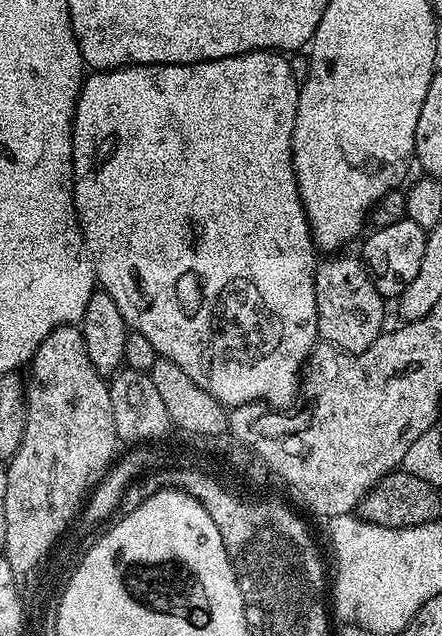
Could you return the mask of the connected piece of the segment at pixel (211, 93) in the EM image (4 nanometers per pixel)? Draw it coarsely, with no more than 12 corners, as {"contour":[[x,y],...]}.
{"contour":[[274,50],[95,70],[98,287],[224,406],[320,339]]}

